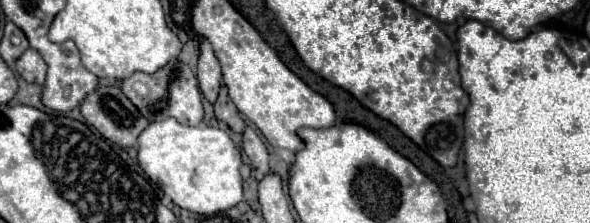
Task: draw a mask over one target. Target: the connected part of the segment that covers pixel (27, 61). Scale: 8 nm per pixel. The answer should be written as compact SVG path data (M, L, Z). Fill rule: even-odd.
M28 48L18 58L16 70L30 84L44 84L46 82L46 62L34 48Z

